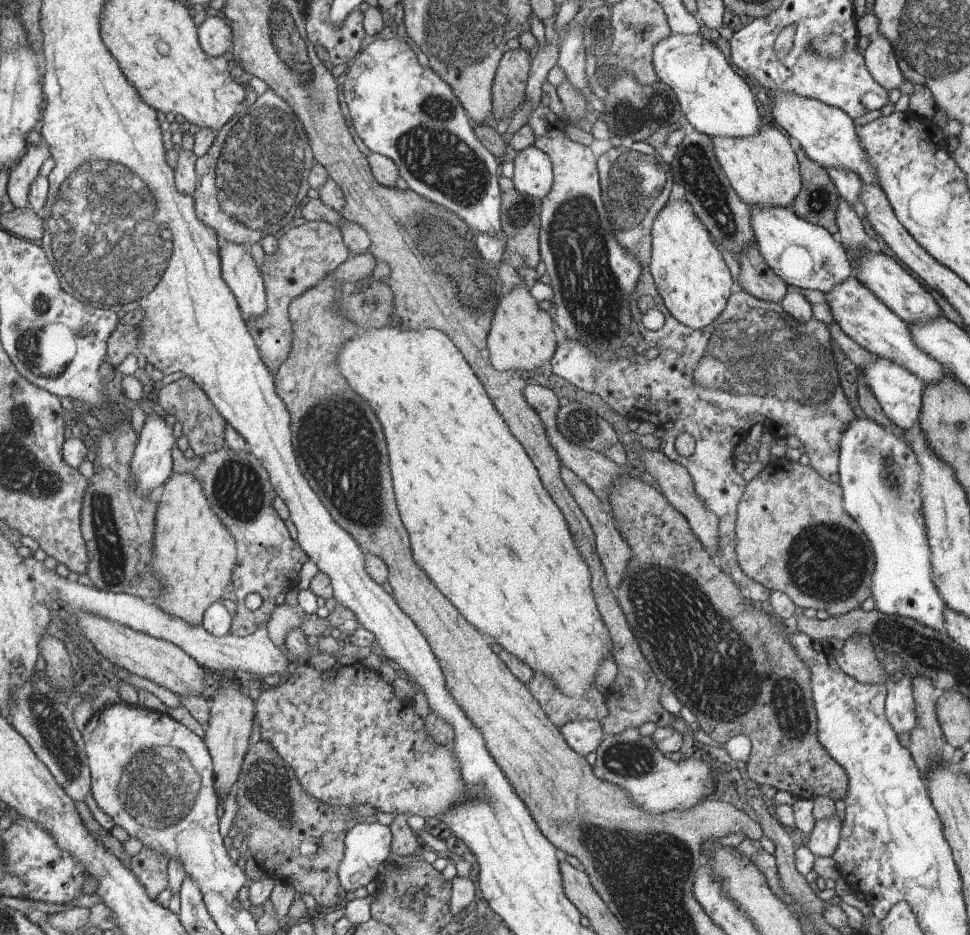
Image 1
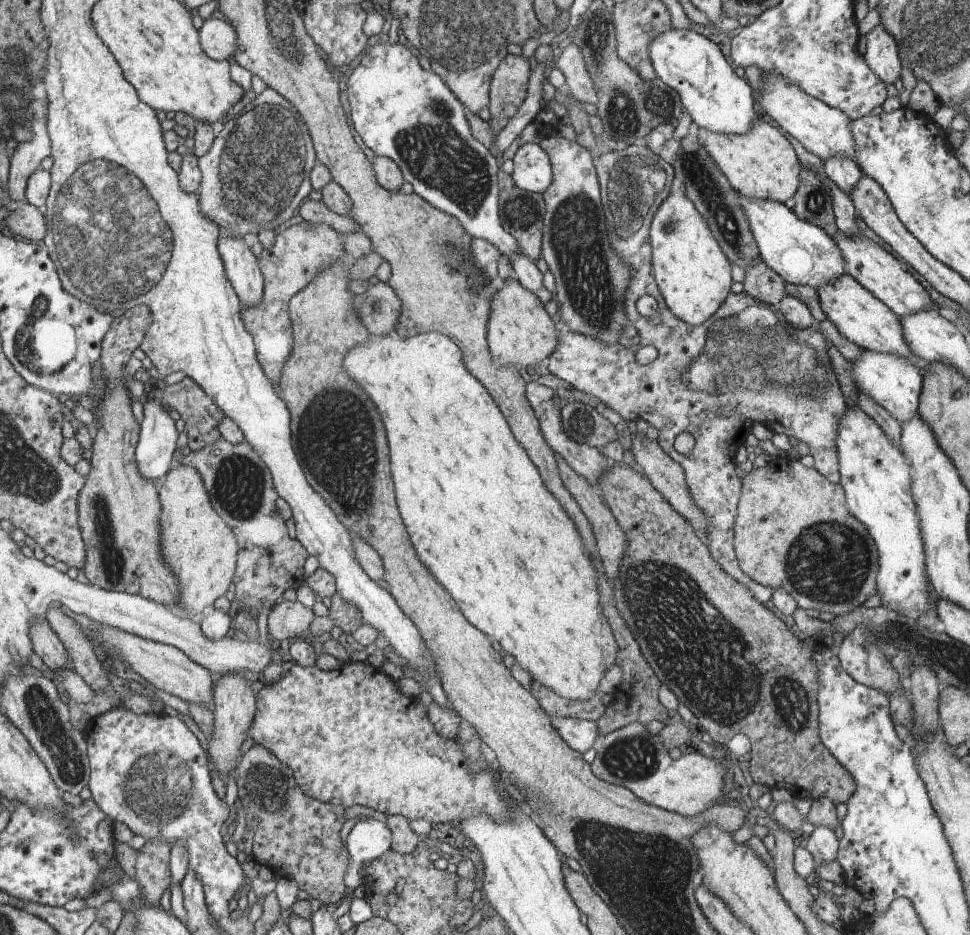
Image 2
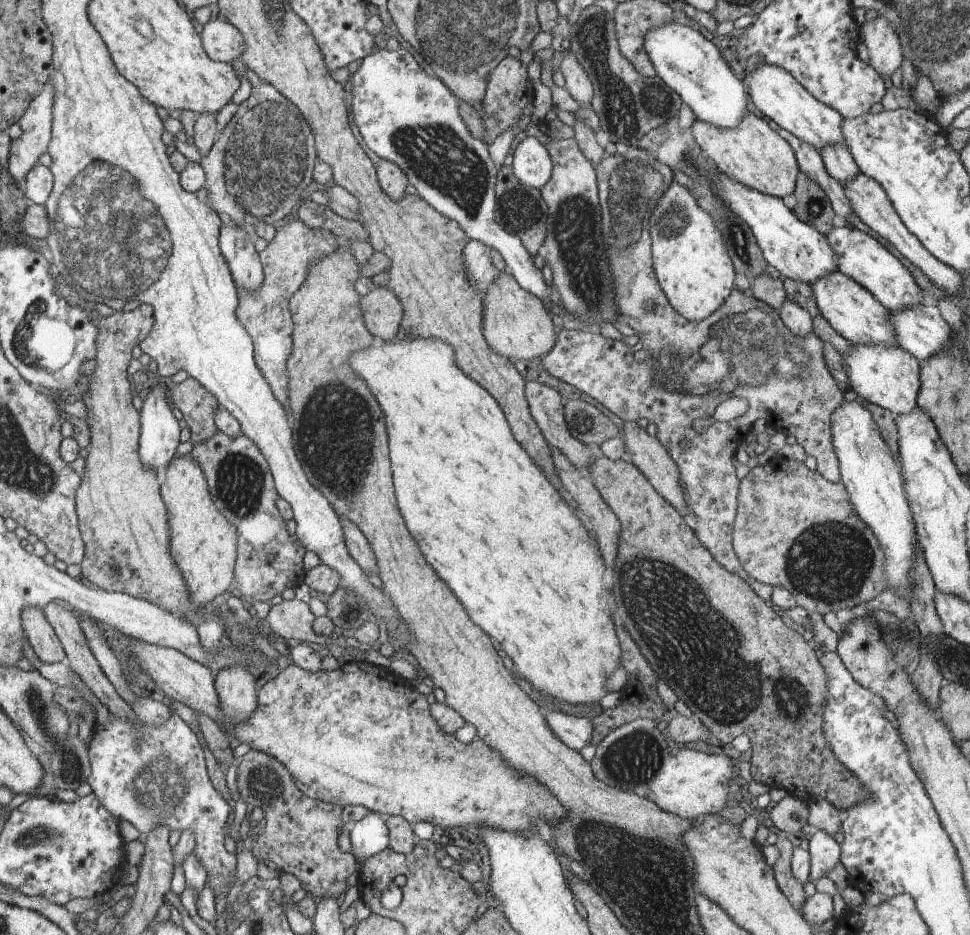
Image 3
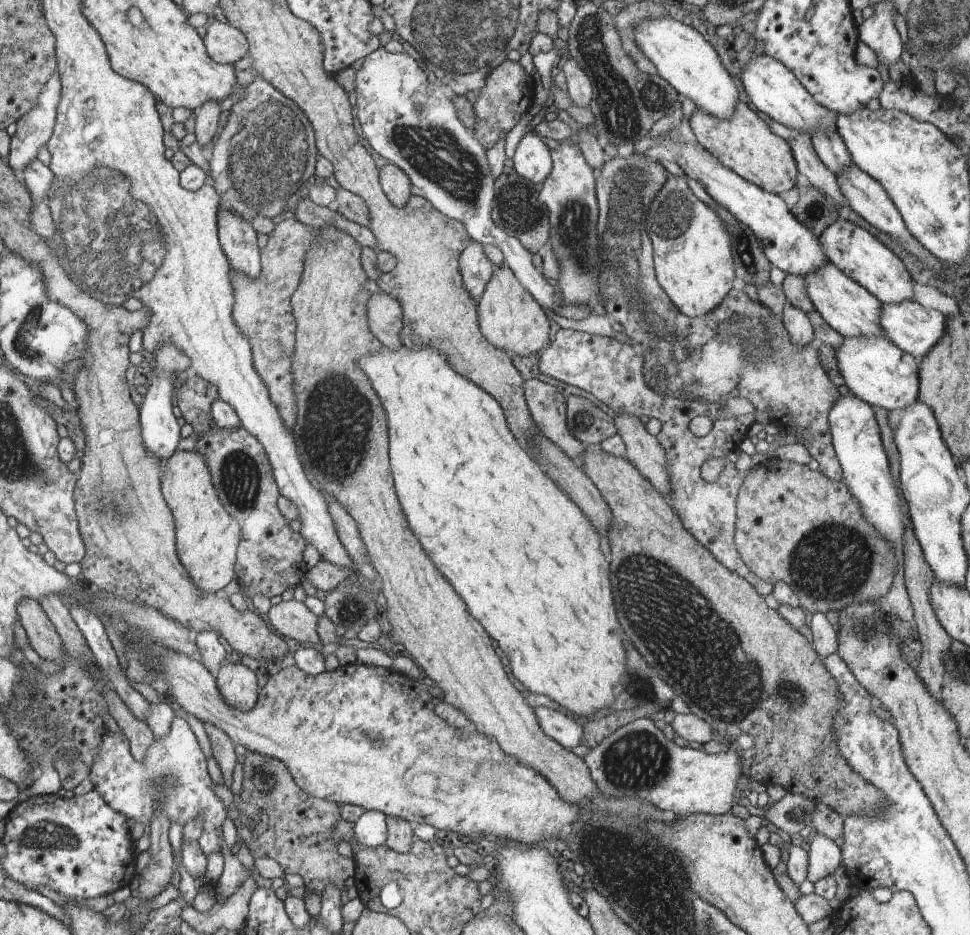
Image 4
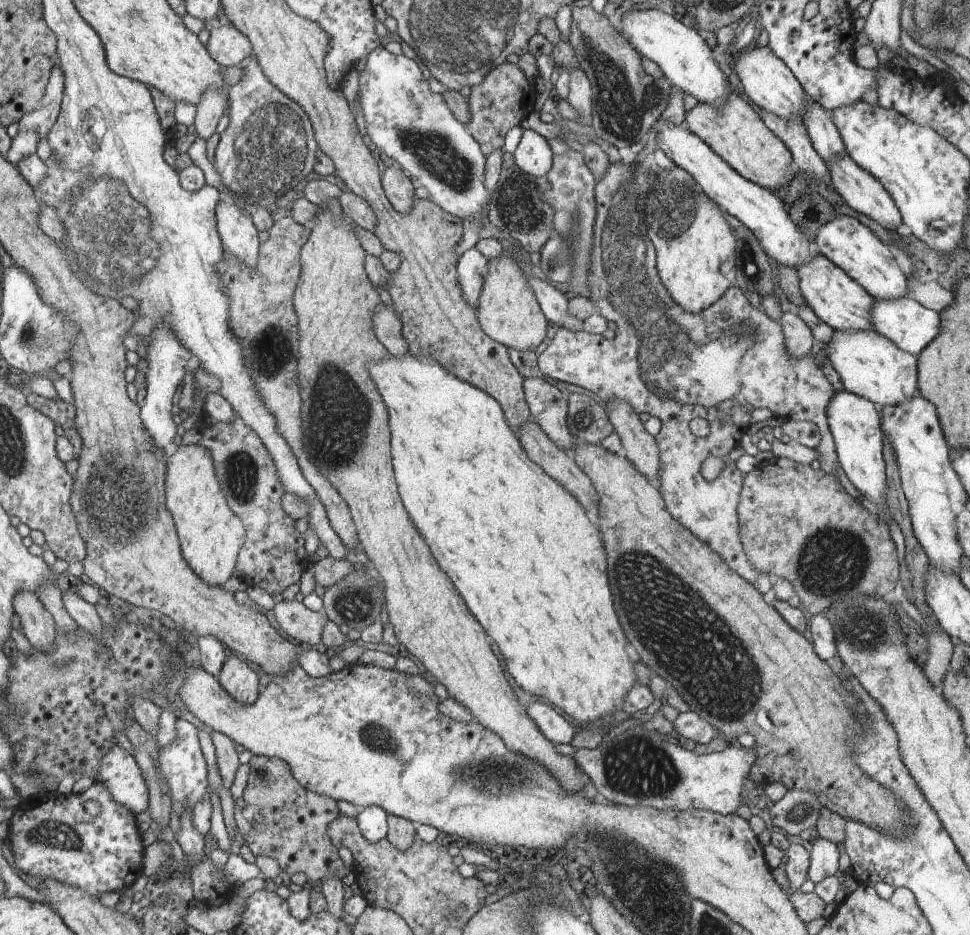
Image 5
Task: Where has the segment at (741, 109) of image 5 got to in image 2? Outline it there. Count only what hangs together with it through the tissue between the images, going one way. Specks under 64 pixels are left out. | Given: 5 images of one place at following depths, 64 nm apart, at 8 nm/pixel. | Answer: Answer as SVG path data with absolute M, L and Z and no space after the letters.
M763 116L756 118L750 131L745 134L723 134L700 128L697 134L699 135L699 142L705 147L713 162L720 168L728 183L742 197L785 203L799 191L799 175L802 163L798 160L792 144L774 126L765 122Z

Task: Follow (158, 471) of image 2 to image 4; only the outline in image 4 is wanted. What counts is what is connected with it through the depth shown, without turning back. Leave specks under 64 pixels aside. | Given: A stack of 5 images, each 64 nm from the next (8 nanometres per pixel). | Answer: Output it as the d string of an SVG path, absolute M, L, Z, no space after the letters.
M165 345L155 353L154 359L156 360L156 366L152 369L154 378L140 408L140 424L143 425L143 444L146 445L147 450L156 459L168 460L175 454L181 440L181 427L172 412L172 391L177 376L182 371L189 371L191 361L171 345Z

